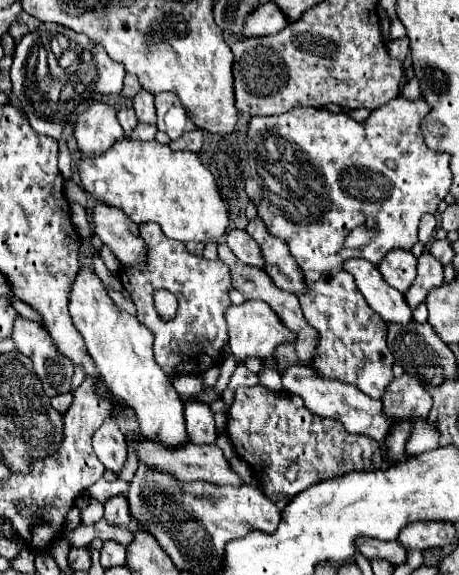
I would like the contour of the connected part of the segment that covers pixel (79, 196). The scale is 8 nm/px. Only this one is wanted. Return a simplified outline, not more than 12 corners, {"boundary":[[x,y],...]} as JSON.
{"boundary":[[65,182],[65,194],[71,202],[89,210],[87,194],[75,184]]}

